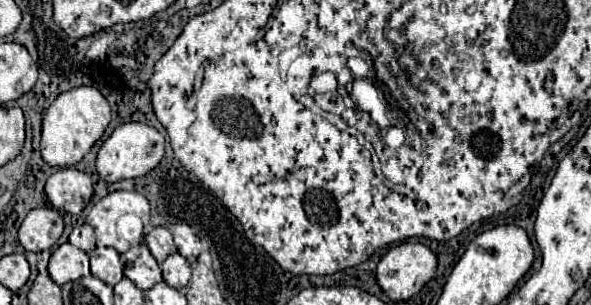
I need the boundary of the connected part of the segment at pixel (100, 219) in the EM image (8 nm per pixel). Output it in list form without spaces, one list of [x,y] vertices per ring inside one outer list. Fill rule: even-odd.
[[[114,191],[104,199],[92,205],[86,215],[88,225],[96,233],[96,245],[114,247],[118,253],[126,253],[134,241],[126,239],[124,233],[118,233],[116,223],[122,215],[138,215],[144,225],[150,221],[150,203],[136,191]]]

